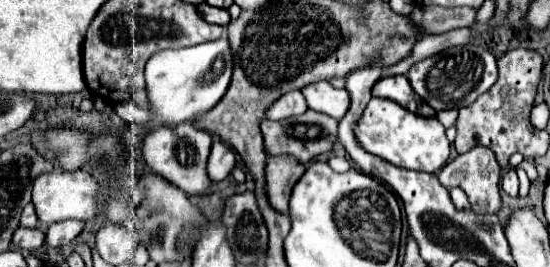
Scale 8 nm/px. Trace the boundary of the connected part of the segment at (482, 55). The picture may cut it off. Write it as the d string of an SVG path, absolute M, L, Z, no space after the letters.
M461 45L419 61L411 67L407 79L413 91L435 111L459 109L471 105L497 81L497 59L485 47Z

